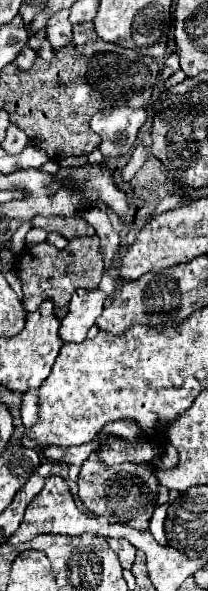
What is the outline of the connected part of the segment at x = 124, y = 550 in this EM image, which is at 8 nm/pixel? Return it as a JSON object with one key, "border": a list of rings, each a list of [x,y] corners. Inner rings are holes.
{"border":[[[108,538],[108,546],[118,554],[122,568],[130,570],[136,556],[136,548],[126,538]]]}

